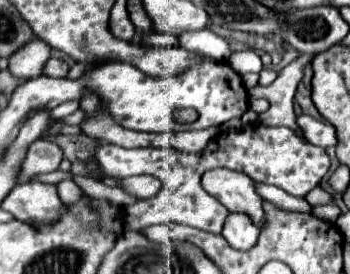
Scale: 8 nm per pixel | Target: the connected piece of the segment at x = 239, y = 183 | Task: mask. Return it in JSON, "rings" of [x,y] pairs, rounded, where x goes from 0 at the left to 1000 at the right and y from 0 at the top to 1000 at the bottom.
{"rings":[[[611,613],[577,642],[577,679],[657,774],[703,781],[737,832],[754,825],[754,730],[703,635],[657,613]]]}

